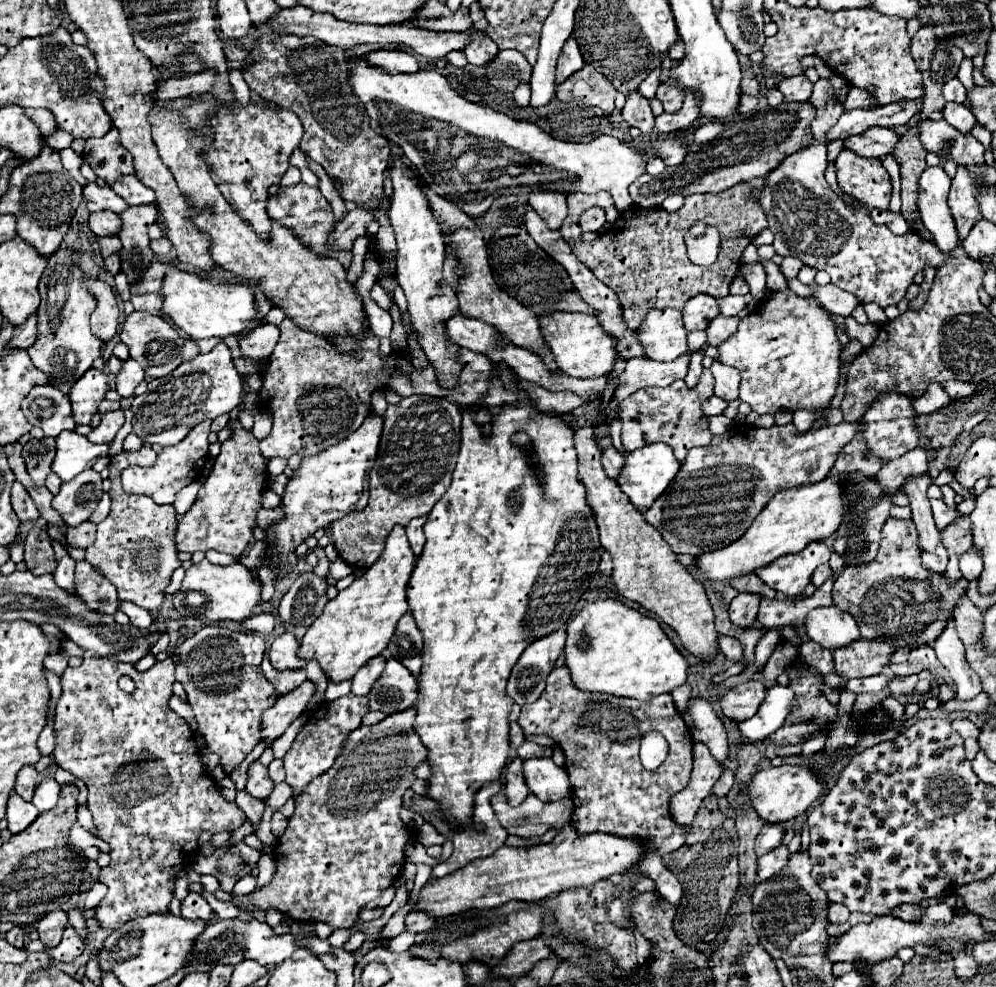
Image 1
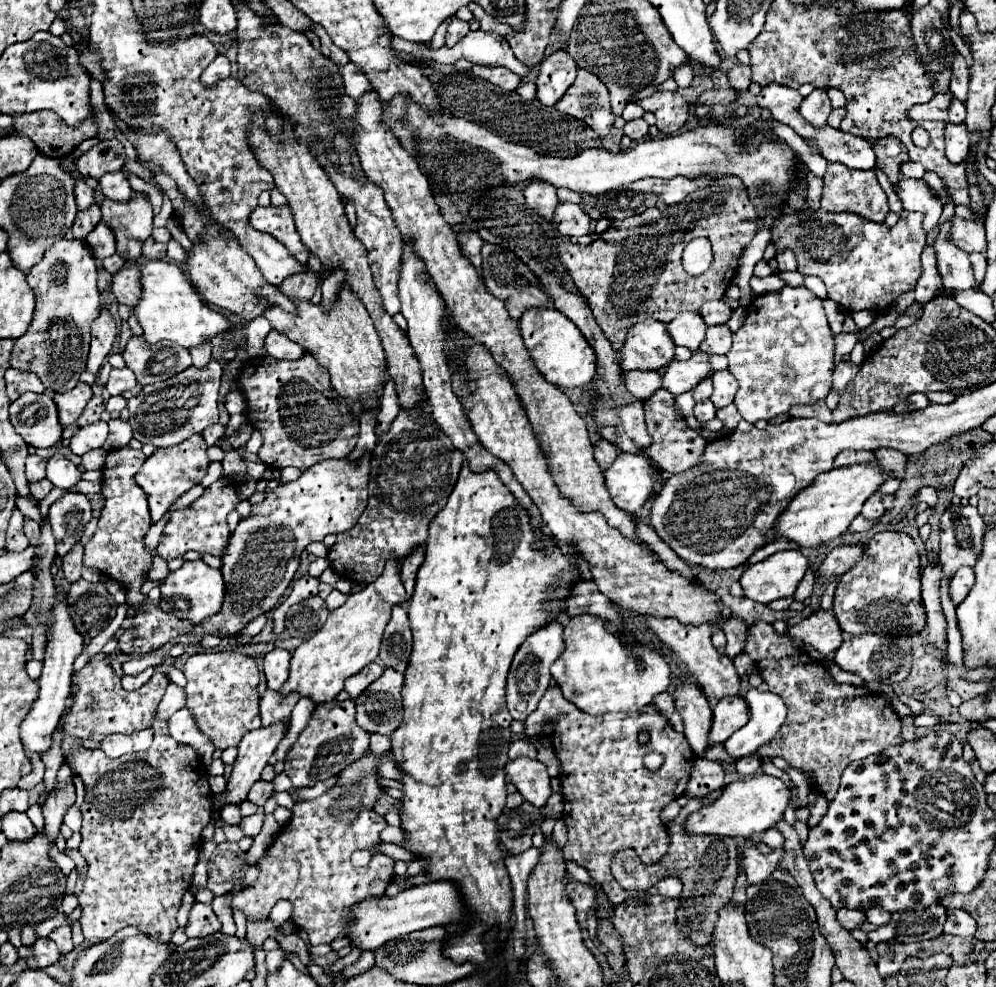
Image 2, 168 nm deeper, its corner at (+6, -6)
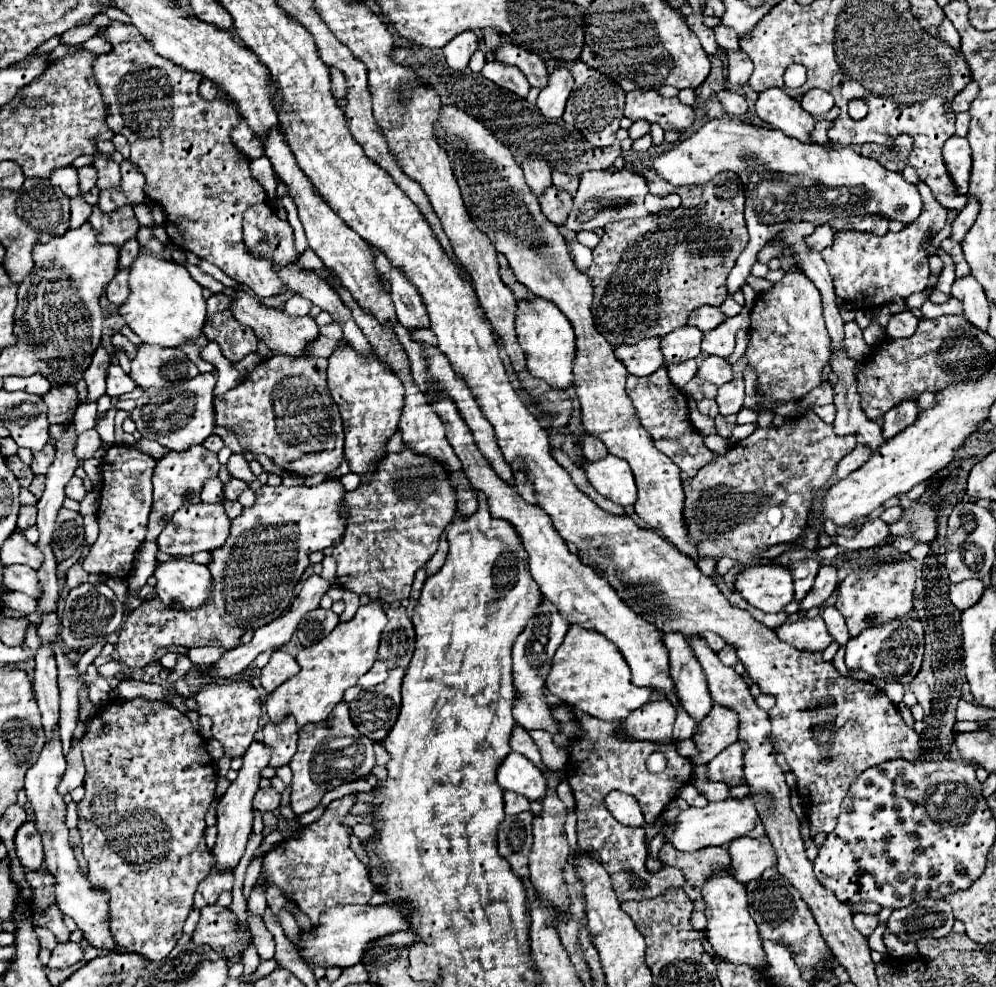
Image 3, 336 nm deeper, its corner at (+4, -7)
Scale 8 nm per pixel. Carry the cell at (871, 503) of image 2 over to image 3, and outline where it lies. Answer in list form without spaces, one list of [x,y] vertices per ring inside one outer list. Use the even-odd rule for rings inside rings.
[[[880,518],[864,522],[862,530],[854,538],[844,538],[844,536],[837,534],[836,526],[832,521],[826,521],[824,525],[826,533],[836,540],[838,546],[842,546],[848,552],[850,550],[866,550],[866,548],[884,546],[886,538],[888,538],[888,524],[882,522]]]

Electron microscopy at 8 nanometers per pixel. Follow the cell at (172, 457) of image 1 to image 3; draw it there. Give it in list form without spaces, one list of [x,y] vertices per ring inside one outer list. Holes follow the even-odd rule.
[[[192,446],[186,452],[168,452],[162,460],[158,460],[158,466],[154,470],[154,502],[152,502],[152,510],[150,510],[150,520],[148,520],[148,532],[146,532],[146,540],[148,542],[156,542],[158,534],[164,530],[164,526],[170,522],[172,514],[184,506],[184,504],[198,504],[200,502],[200,490],[202,490],[202,482],[206,478],[216,476],[220,470],[218,458],[214,452],[206,450],[204,446]]]

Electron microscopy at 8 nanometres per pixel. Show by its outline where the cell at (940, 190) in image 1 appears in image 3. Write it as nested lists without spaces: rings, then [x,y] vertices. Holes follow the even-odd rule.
[[[724,118],[724,120],[710,120],[706,122],[694,136],[680,140],[670,152],[658,156],[650,164],[666,182],[674,186],[682,184],[704,184],[714,178],[714,174],[732,170],[740,176],[744,190],[746,190],[746,224],[750,242],[746,250],[736,260],[736,266],[726,278],[728,296],[734,296],[750,276],[750,268],[756,262],[758,250],[774,238],[786,222],[814,222],[816,226],[830,222],[830,218],[848,218],[848,216],[866,216],[878,214],[888,220],[898,220],[902,224],[910,224],[920,216],[922,198],[914,184],[906,182],[898,172],[890,172],[880,166],[872,158],[864,158],[862,154],[854,152],[854,148],[824,148],[816,142],[800,142],[798,138],[786,136],[782,130],[770,130],[740,122],[738,118]]]

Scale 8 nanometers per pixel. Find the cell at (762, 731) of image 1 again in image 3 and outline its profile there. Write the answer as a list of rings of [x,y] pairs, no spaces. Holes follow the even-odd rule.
[[[734,742],[732,746],[728,746],[706,766],[708,778],[712,782],[726,782],[730,788],[744,784],[742,754],[744,754],[744,746],[740,742]]]

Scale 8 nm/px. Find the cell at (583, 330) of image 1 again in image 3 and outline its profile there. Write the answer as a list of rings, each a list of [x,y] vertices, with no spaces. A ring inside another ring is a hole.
[[[538,296],[516,300],[516,336],[526,354],[528,372],[534,378],[546,380],[552,388],[572,386],[572,360],[576,350],[574,328],[550,300]]]

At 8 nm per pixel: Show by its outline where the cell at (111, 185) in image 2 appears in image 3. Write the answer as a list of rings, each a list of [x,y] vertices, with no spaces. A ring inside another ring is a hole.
[[[94,154],[94,160],[92,160],[92,166],[98,170],[98,182],[96,186],[100,190],[106,190],[106,188],[112,188],[112,186],[118,186],[120,184],[120,168],[114,160],[106,160],[110,158],[108,154]]]

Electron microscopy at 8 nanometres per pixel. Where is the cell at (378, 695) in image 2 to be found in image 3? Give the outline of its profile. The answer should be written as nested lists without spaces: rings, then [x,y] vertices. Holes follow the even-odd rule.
[[[392,668],[382,684],[362,690],[348,704],[350,720],[362,736],[374,742],[382,742],[386,738],[400,712],[402,676],[404,676],[402,668]]]

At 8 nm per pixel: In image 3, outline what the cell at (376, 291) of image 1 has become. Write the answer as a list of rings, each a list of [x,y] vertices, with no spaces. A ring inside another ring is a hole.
[[[430,328],[410,330],[412,338],[418,342],[428,343],[436,346],[437,337]]]

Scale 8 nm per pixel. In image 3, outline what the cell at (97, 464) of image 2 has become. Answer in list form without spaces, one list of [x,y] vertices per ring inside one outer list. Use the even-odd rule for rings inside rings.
[[[74,476],[74,478],[66,484],[64,494],[66,494],[66,498],[72,498],[72,500],[76,500],[76,502],[82,502],[82,500],[84,500],[84,496],[86,496],[88,492],[86,492],[86,488],[84,488],[82,480]]]

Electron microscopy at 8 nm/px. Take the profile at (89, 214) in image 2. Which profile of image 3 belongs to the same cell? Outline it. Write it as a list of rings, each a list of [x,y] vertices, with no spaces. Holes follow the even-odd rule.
[[[82,198],[70,200],[70,228],[78,228],[84,222],[88,222],[88,216],[92,212],[92,206],[86,204]]]

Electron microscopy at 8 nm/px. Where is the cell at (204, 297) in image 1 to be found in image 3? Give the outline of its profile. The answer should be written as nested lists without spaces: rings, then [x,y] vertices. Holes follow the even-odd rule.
[[[142,252],[130,266],[128,286],[130,296],[118,312],[142,342],[176,348],[186,340],[200,336],[202,326],[206,324],[206,300],[202,298],[202,286],[192,280],[182,264]]]

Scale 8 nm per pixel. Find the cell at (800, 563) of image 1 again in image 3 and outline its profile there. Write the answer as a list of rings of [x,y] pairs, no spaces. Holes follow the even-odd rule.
[[[780,564],[744,568],[734,580],[734,590],[762,612],[780,612],[794,600],[792,574]]]

